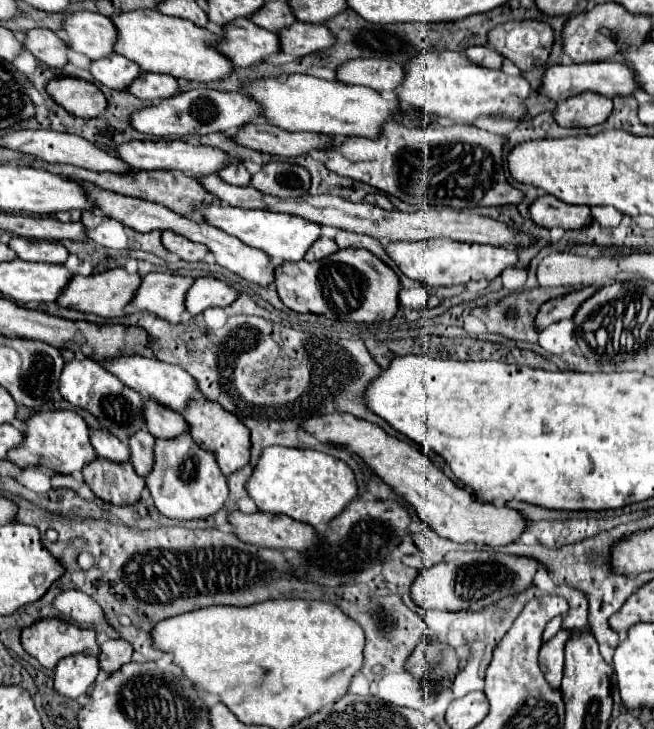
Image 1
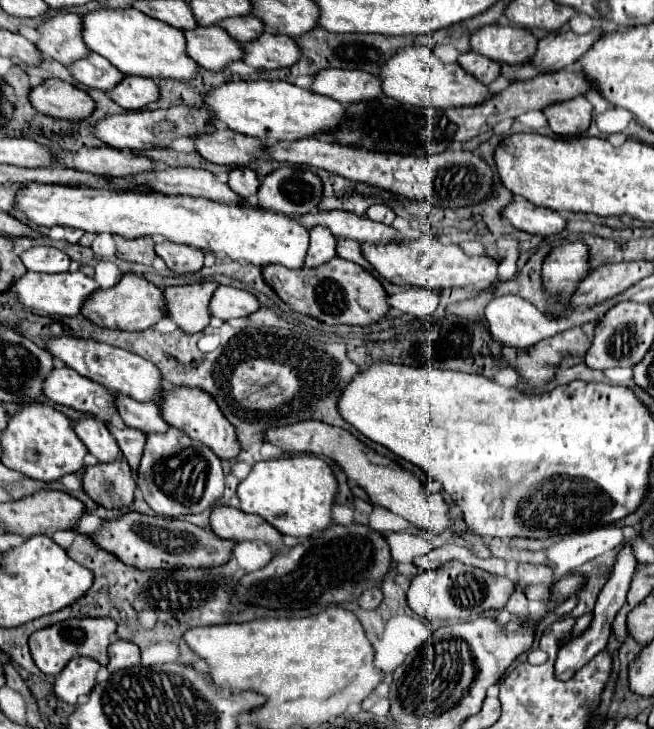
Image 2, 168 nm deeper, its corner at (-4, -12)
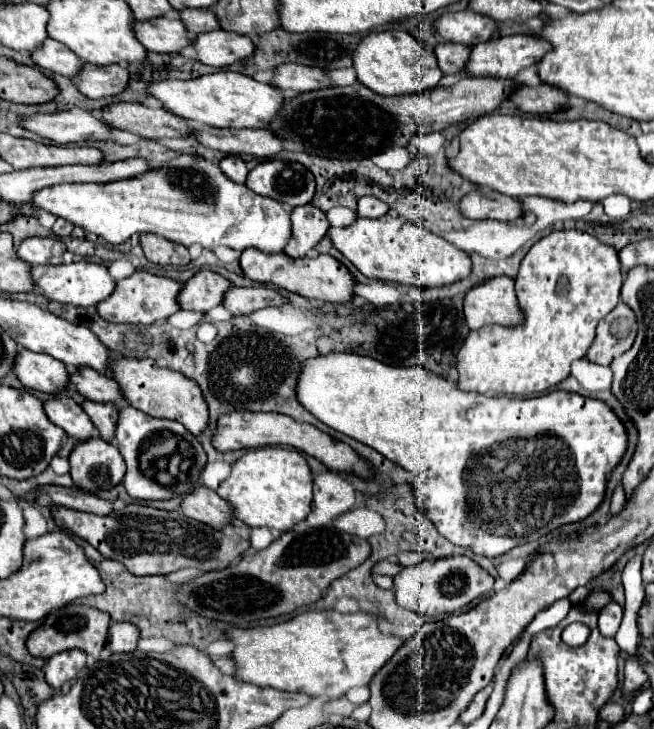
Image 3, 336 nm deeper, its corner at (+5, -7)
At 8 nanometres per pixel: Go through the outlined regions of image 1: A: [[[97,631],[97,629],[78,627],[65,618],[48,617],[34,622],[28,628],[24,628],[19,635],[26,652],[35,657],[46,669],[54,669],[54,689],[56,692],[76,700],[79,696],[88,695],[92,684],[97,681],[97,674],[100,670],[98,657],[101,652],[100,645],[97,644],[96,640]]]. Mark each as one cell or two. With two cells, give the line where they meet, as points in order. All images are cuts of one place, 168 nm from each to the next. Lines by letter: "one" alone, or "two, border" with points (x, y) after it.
A: two, border (97, 657), (85, 653), (72, 653), (63, 657), (54, 666), (54, 669)

